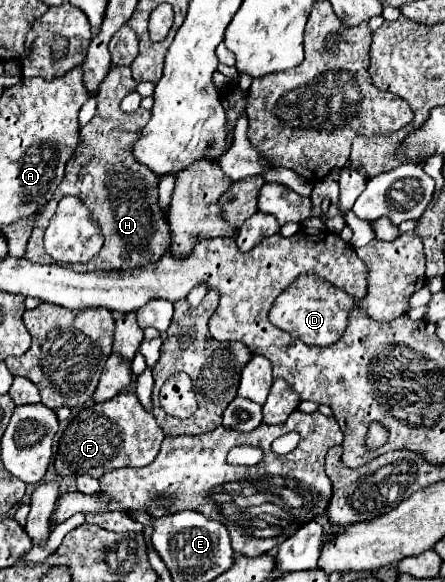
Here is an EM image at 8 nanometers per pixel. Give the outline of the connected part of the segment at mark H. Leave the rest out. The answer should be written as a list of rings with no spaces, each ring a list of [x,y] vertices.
[[[110,67],[108,75],[98,87],[96,93],[96,115],[92,121],[80,129],[80,143],[68,161],[66,175],[58,185],[53,198],[42,209],[38,223],[34,225],[30,243],[26,247],[26,257],[34,259],[34,263],[50,263],[50,255],[44,251],[44,231],[48,227],[58,203],[66,195],[80,197],[86,207],[92,211],[92,217],[102,227],[106,237],[100,253],[88,261],[76,265],[78,271],[94,271],[94,269],[114,269],[114,267],[134,267],[154,263],[160,259],[170,247],[170,225],[164,219],[158,207],[158,179],[146,171],[146,167],[134,163],[130,159],[130,143],[138,139],[138,131],[146,127],[150,121],[150,111],[138,109],[134,113],[122,113],[120,101],[136,89],[136,81],[132,79],[130,67]]]

